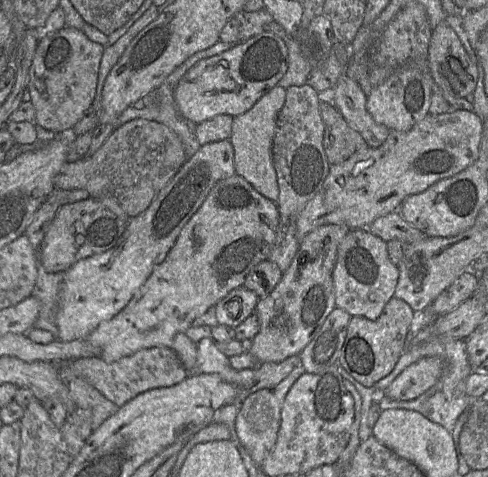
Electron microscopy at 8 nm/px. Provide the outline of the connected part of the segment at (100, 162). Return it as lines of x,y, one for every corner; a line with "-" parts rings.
135,118
117,127
102,146
91,156
74,162
66,161
54,178
55,189
84,189
89,197
100,199
111,196
124,209
129,218
143,212
167,185
186,161
184,144
181,138
168,126
145,118

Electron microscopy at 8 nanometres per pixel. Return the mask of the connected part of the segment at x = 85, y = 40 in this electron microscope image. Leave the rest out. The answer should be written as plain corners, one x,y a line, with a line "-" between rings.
68,26
38,41
27,88
35,108
35,120
39,125
56,133
67,133
81,119
94,101
105,48
106,46
90,40
83,31

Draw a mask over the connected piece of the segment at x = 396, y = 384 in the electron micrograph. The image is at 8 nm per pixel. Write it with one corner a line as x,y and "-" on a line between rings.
435,356
424,357
404,369
384,391
392,400
413,400
429,390
441,377
443,362

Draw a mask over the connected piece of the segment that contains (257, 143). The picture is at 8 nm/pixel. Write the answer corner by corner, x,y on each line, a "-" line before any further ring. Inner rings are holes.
276,85
265,93
248,111
234,117
232,133
229,138
234,149
236,174
245,178
265,197
277,202
279,187
273,165
272,141
276,121
286,98
286,88

